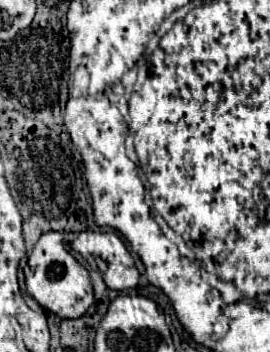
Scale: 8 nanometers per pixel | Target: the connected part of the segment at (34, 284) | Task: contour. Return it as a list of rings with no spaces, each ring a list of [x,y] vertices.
[[[44,233],[36,247],[32,249],[30,257],[28,257],[28,271],[26,271],[26,291],[30,297],[34,297],[44,309],[52,311],[54,315],[62,317],[62,319],[78,319],[86,313],[86,309],[92,305],[94,301],[94,293],[92,293],[92,283],[90,283],[90,275],[88,271],[70,255],[70,251],[64,247],[64,233]]]

